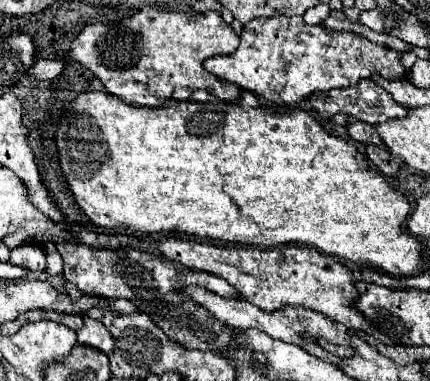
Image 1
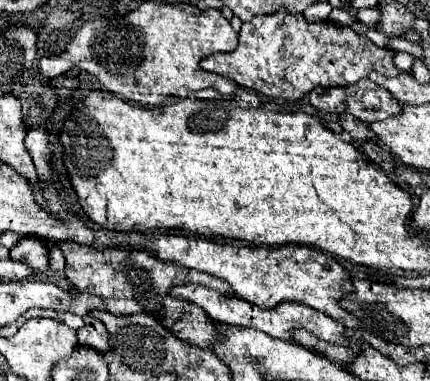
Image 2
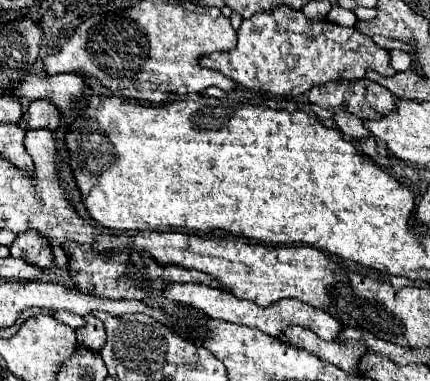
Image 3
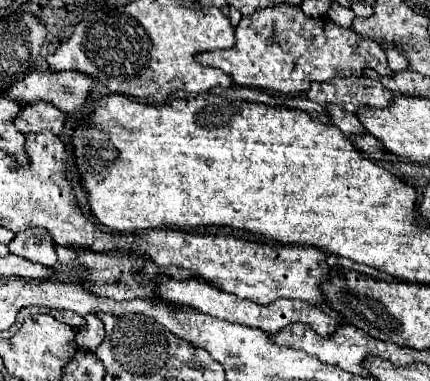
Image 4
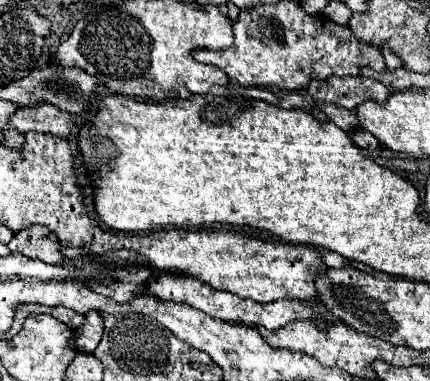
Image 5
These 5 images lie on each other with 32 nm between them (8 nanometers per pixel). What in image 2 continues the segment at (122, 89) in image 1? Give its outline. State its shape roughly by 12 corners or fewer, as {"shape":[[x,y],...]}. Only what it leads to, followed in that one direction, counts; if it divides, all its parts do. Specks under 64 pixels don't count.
{"shape":[[144,2],[86,22],[52,80],[72,66],[128,102],[160,106],[236,86],[200,68],[232,52],[220,10]]}

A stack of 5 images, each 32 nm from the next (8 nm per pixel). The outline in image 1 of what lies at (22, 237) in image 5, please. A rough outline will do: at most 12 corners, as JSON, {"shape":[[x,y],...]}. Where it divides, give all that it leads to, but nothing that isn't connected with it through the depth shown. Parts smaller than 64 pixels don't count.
{"shape":[[36,244],[14,248],[10,264],[44,270],[46,254]]}

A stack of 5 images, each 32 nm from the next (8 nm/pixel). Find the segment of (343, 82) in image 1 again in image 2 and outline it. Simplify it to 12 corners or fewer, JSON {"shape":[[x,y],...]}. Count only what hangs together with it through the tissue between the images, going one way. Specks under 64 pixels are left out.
{"shape":[[286,12],[202,68],[270,100],[402,74],[394,50]]}

